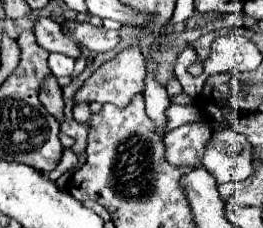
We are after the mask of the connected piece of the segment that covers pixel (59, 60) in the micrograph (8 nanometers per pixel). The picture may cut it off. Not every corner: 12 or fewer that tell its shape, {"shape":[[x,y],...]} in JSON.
{"shape":[[50,53],[48,65],[56,77],[72,75],[74,59]]}

